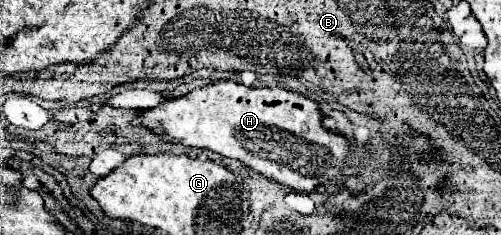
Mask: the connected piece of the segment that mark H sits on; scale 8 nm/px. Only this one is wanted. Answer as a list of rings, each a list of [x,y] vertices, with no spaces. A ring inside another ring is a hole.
[[[216,81],[142,111],[130,125],[148,127],[162,141],[202,147],[238,159],[276,183],[310,193],[326,179],[338,177],[338,165],[344,165],[350,157],[348,141],[326,131],[320,125],[322,117],[318,105],[300,93],[282,87],[252,89],[236,81]]]

